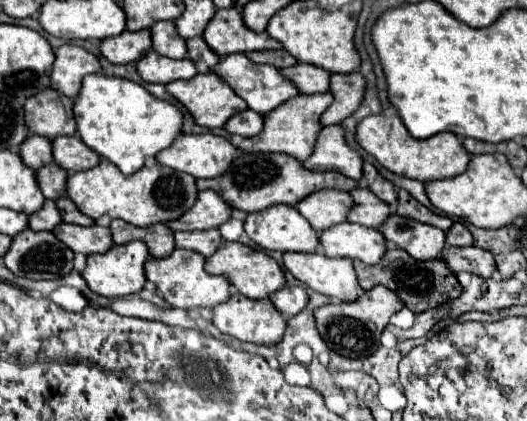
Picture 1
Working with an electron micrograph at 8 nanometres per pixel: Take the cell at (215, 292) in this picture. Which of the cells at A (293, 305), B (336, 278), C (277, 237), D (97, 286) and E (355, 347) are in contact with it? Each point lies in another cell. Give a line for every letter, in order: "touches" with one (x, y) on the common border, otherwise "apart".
A: apart
B: apart
C: apart
D: touches (144, 270)
E: apart

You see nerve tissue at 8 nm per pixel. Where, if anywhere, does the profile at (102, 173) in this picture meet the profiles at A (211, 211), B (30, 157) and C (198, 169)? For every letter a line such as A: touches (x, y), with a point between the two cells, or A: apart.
A: touches (185, 211)
B: apart
C: touches (174, 169)

